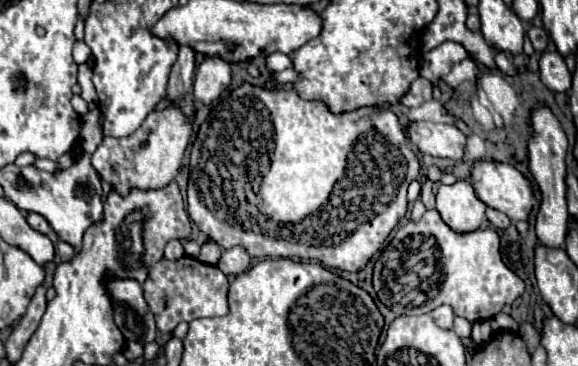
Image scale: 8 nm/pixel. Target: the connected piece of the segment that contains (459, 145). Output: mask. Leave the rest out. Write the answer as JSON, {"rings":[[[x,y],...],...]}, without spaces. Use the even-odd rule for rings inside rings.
{"rings":[[[413,122],[407,128],[409,140],[419,148],[419,152],[433,158],[459,160],[465,152],[467,136],[453,124],[437,122]]]}

